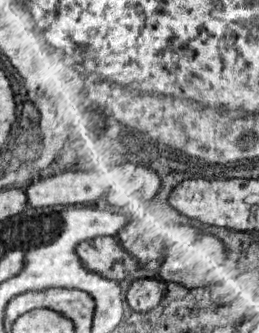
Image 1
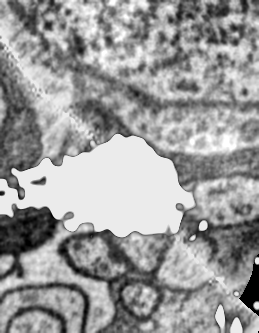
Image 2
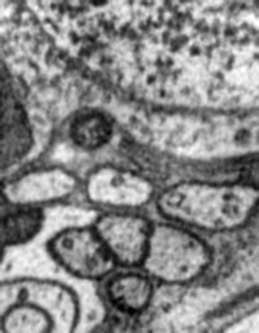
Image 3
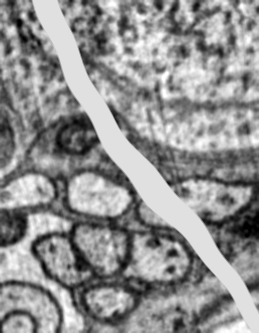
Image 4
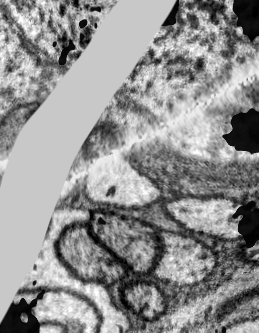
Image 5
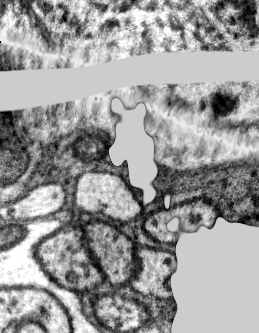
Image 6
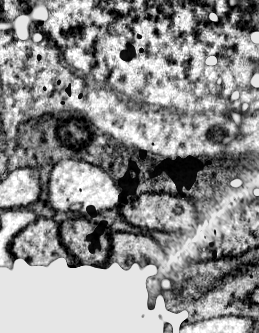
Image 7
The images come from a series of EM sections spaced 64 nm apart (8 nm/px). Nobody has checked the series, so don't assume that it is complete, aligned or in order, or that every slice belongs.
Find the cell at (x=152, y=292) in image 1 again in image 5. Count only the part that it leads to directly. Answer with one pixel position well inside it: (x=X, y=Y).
(x=145, y=301)

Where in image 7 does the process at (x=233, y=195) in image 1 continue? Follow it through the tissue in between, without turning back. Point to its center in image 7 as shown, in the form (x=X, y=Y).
(x=165, y=211)

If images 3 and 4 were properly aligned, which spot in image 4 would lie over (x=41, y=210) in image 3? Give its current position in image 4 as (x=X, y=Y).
(x=33, y=215)

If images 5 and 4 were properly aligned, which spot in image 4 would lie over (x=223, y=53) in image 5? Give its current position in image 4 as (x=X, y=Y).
(x=233, y=24)

